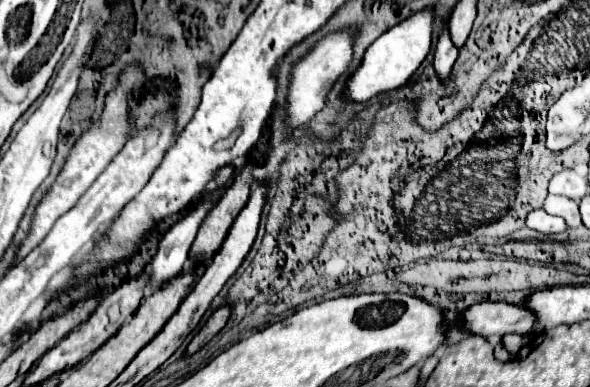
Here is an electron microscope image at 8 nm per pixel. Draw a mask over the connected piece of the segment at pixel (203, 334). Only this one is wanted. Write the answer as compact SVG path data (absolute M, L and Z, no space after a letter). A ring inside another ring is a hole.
M224 303L222 307L218 307L218 309L212 313L212 317L206 321L206 325L194 335L194 339L190 341L190 345L188 345L188 349L186 349L186 355L194 355L200 347L204 347L204 345L226 325L226 321L228 321L228 317L230 317L230 311L232 311L232 307L230 307L228 303Z

